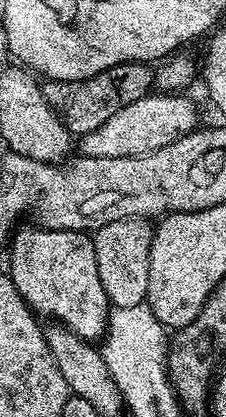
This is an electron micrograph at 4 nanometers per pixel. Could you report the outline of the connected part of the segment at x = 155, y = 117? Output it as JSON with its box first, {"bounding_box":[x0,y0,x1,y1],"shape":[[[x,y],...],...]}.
{"bounding_box":[77,92,200,158],"shape":[[[152,92],[133,104],[125,104],[97,132],[82,135],[77,142],[77,150],[85,158],[120,158],[121,156],[141,156],[157,152],[157,148],[173,144],[186,134],[192,134],[200,125],[199,110],[195,102],[183,92]]]}

